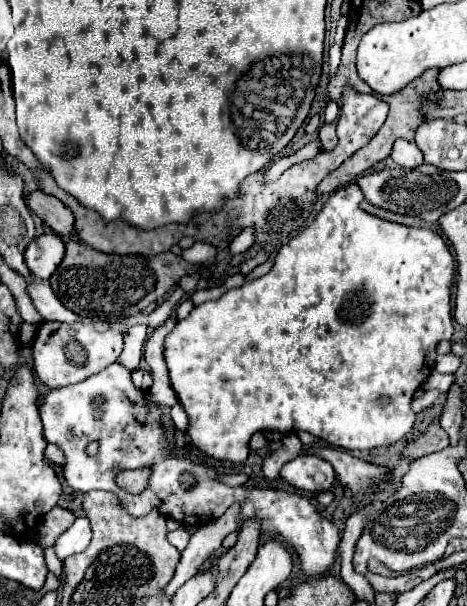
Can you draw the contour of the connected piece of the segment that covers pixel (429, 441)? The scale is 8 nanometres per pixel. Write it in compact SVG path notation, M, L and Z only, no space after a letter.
M435 419L403 455L418 459L431 452L438 452L447 447L447 442L450 442L448 438L448 434L440 427L440 420Z

